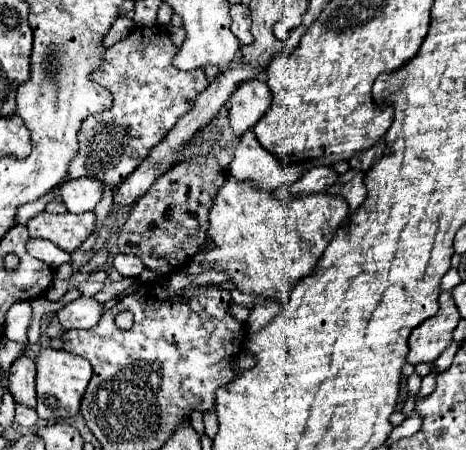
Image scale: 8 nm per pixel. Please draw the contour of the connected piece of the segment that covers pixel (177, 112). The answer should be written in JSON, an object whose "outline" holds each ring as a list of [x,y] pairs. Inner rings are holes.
{"outline":[[[152,26],[152,28],[136,28],[132,30],[124,40],[116,42],[106,50],[104,64],[100,72],[94,72],[94,80],[100,82],[106,90],[112,92],[114,104],[108,112],[96,114],[92,118],[86,118],[80,126],[78,140],[78,156],[72,160],[68,178],[76,176],[92,176],[98,180],[106,180],[112,188],[122,184],[126,176],[146,158],[152,146],[156,146],[168,132],[170,128],[192,108],[196,96],[208,86],[206,72],[204,70],[192,70],[192,72],[182,72],[172,64],[172,58],[176,56],[178,48],[172,44],[168,32],[162,26]]]}

